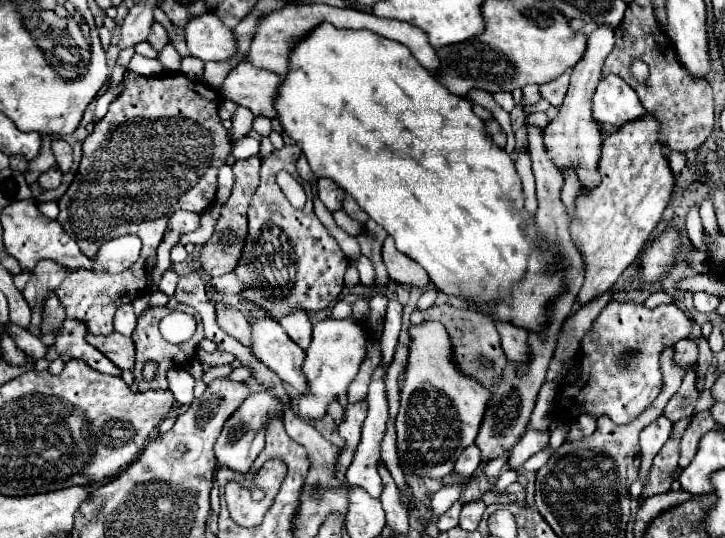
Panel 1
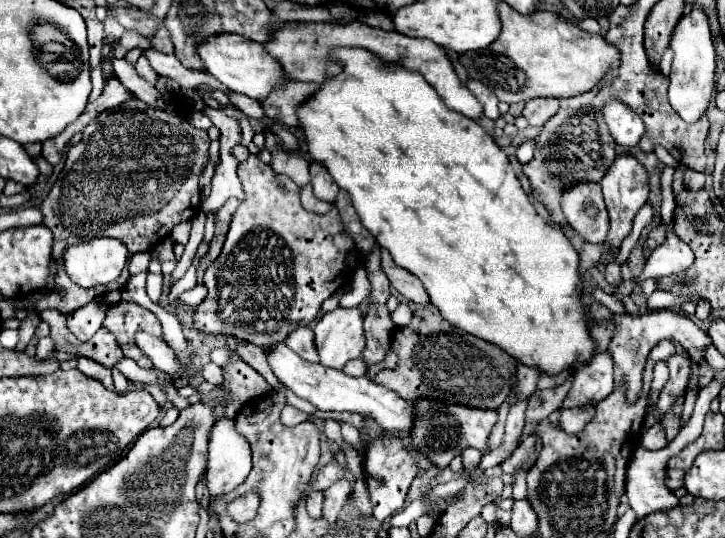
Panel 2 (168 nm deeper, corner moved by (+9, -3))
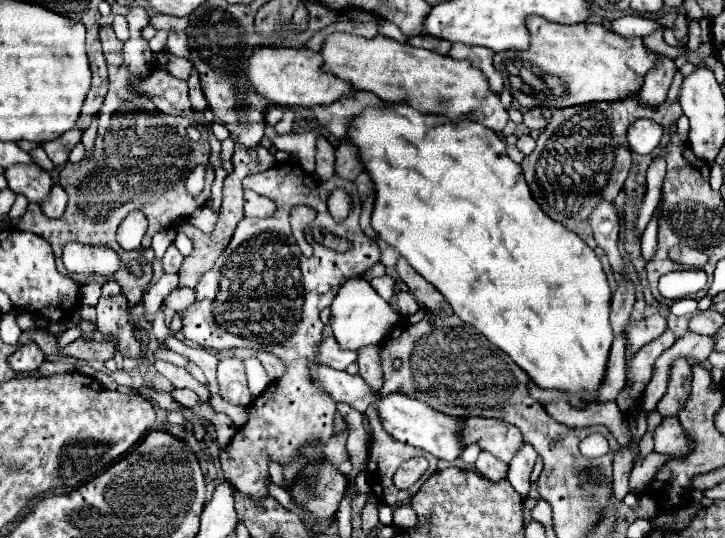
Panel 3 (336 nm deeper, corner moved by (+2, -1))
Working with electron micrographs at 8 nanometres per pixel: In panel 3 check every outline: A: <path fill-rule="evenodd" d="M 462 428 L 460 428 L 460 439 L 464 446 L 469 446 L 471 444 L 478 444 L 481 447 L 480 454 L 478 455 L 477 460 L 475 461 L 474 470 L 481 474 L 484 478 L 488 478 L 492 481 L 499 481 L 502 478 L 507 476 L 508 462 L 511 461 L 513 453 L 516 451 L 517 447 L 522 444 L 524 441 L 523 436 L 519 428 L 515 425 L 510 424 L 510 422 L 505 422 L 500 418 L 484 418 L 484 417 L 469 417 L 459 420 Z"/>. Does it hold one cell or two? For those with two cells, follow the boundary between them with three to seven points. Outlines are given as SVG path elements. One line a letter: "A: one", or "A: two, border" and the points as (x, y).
A: two, border (482, 451), (489, 451), (507, 464)

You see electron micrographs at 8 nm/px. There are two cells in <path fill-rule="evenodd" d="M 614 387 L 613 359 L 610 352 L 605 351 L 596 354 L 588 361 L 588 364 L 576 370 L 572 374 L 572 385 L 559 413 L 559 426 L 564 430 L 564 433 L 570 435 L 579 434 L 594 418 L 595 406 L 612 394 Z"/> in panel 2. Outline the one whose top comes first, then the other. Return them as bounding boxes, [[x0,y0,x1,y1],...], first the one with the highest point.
[[563,352,614,407],[559,405,595,434]]

